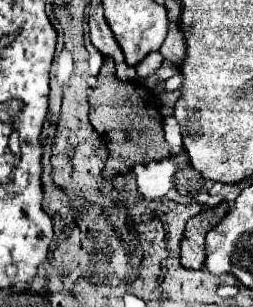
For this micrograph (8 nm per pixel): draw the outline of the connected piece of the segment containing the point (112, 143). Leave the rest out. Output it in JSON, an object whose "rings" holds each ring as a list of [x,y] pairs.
{"rings":[[[112,57],[104,59],[104,65],[98,73],[98,83],[90,91],[90,123],[98,135],[108,143],[110,157],[102,171],[104,177],[114,177],[122,173],[124,167],[134,167],[136,163],[160,161],[170,155],[170,145],[164,139],[162,115],[154,103],[154,95],[132,81],[118,81]]]}

